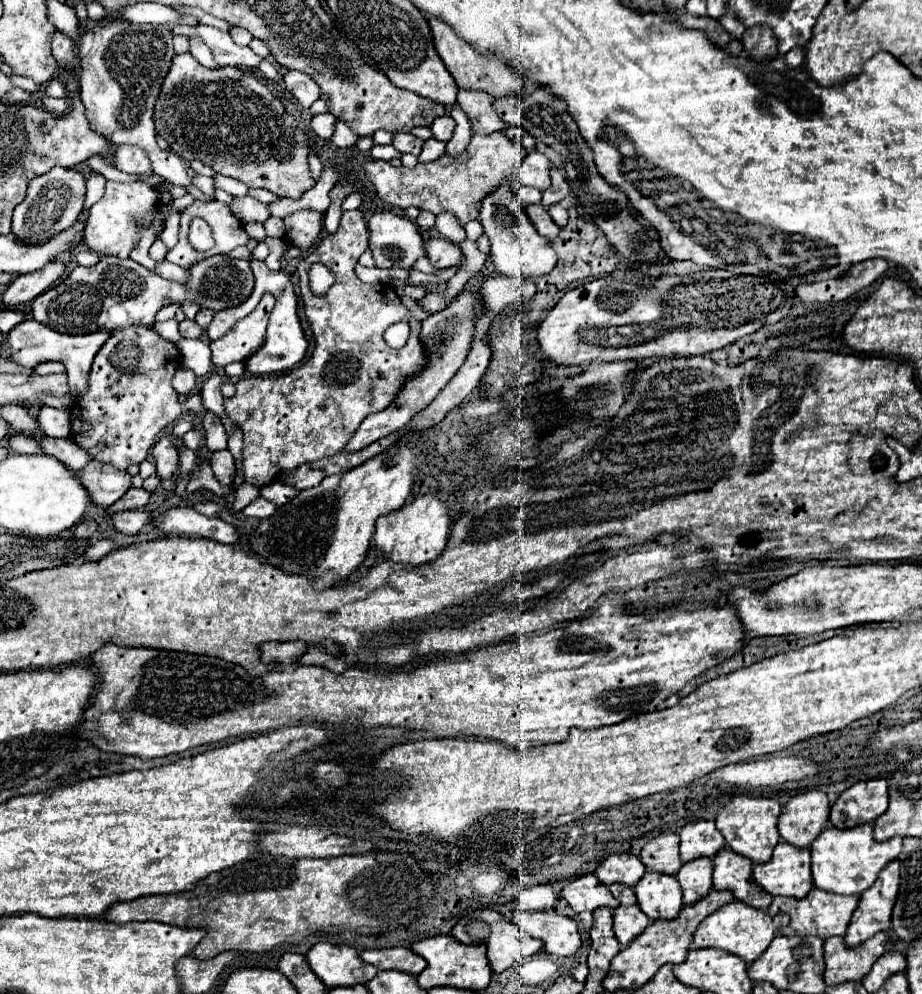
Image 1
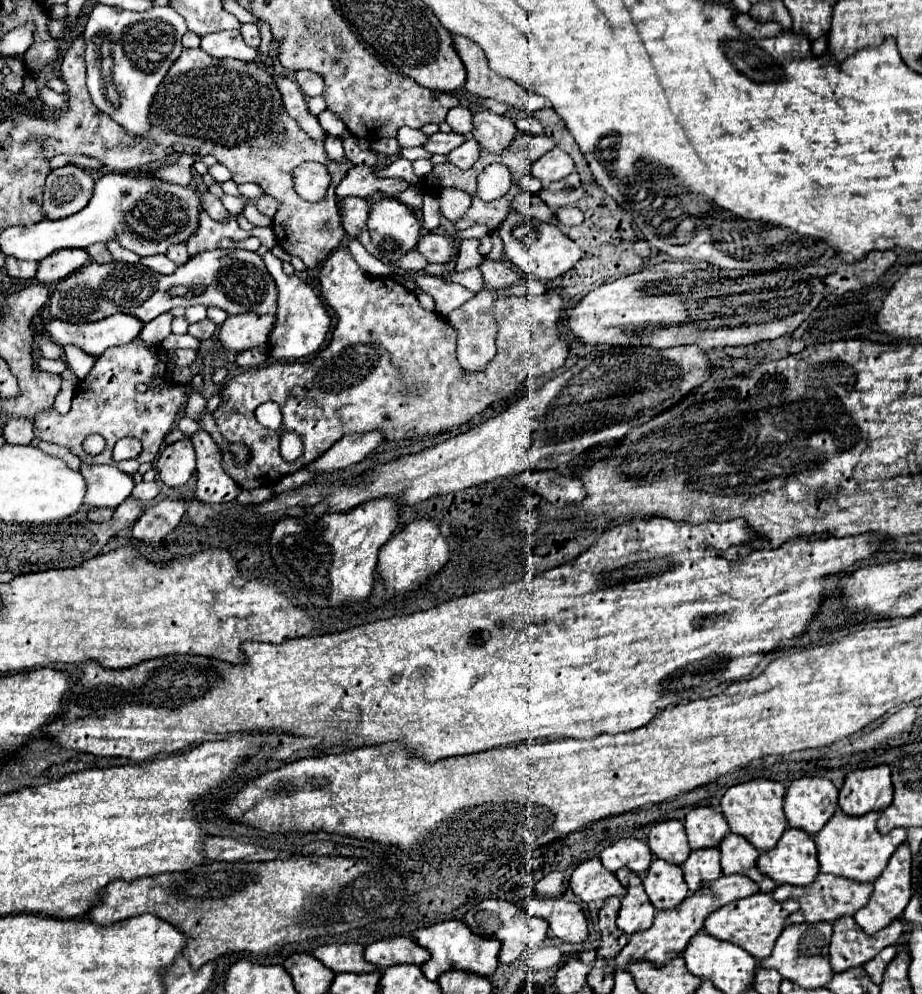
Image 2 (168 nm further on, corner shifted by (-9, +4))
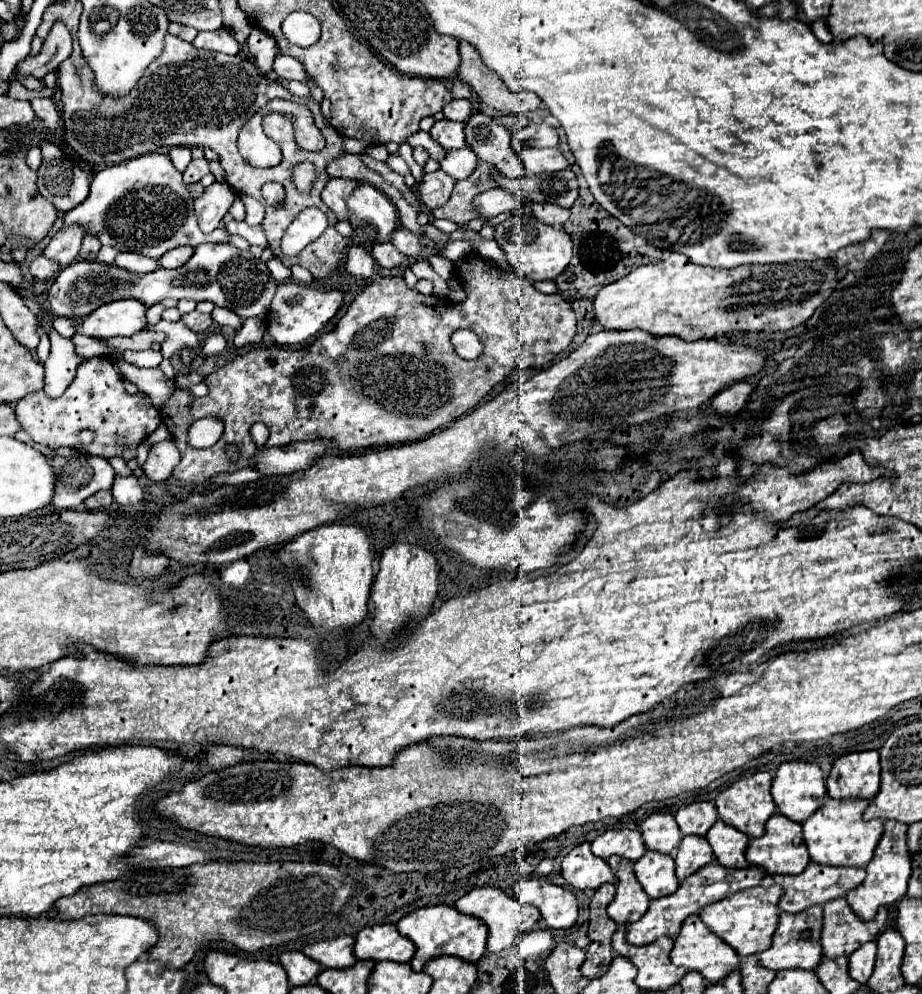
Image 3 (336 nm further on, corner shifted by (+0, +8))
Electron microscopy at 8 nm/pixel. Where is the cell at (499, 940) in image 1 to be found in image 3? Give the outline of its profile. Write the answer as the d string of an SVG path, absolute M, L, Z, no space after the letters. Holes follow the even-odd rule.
M493 887L473 889L465 897L461 897L455 903L455 907L457 907L457 911L461 911L465 915L475 915L477 919L481 919L489 927L489 953L501 953L501 951L509 949L521 933L533 929L535 923L539 921L537 907L531 907L531 905L525 905L525 903L517 903L517 899L509 897L505 891L493 889Z

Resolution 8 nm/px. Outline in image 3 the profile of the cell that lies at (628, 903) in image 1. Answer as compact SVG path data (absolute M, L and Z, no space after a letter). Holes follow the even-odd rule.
M611 857L607 859L607 863L619 879L615 899L607 907L607 915L617 925L631 925L645 915L649 907L649 897L641 891L641 885L637 885L637 879L633 875L633 863L621 857Z

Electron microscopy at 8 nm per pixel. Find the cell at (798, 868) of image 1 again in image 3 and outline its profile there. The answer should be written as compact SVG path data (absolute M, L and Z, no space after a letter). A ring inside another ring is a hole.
M773 815L765 825L765 835L759 839L751 839L749 849L747 849L747 861L755 867L761 867L769 875L773 875L773 873L799 875L811 861L809 853L807 853L807 845L803 841L801 825L783 815Z

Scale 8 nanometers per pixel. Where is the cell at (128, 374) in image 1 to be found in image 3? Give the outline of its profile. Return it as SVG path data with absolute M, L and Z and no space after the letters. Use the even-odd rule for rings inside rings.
M93 357L79 365L75 379L61 397L49 399L43 391L29 393L17 403L15 413L19 423L35 443L47 445L51 449L71 447L81 453L97 455L103 459L121 457L129 461L135 459L137 447L143 443L143 439L147 439L161 425L161 413L151 405L151 399L147 395L129 395L123 385L125 379L117 371L113 359ZM81 429L93 429L97 433L93 445L89 447L79 445L77 433ZM119 435L127 439L129 443L127 449L121 449L115 443Z

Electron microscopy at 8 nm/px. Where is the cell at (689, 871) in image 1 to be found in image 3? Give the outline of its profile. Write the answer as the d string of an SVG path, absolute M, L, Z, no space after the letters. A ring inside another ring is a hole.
M689 835L689 839L683 837L683 841L677 849L677 857L675 857L677 879L679 881L687 879L689 875L699 871L701 867L713 863L713 859L715 859L713 851L705 839L697 839L695 835Z

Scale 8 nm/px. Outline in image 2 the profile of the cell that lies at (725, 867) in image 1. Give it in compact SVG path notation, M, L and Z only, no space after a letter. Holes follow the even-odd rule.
M728 833L726 839L722 839L720 847L722 851L722 871L724 875L746 875L750 879L754 879L758 885L760 885L760 891L762 893L772 893L776 883L762 875L756 867L756 859L758 859L758 851L756 847L746 841L742 835L736 835L736 833Z

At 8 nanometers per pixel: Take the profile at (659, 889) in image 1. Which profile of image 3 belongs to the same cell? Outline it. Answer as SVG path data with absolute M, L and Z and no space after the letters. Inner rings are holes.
M647 851L635 863L635 875L649 899L659 899L677 891L679 881L675 877L675 863L671 855Z

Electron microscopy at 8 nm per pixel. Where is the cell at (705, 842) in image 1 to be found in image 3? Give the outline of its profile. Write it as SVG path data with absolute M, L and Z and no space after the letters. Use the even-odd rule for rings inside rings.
M709 801L691 803L675 813L675 821L683 835L705 837L705 833L717 823L717 809Z

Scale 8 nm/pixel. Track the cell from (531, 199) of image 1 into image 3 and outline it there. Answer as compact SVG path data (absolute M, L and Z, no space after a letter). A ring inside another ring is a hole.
M473 113L465 123L467 145L475 151L481 161L493 163L501 175L517 179L525 175L519 157L511 149L509 131L485 113Z

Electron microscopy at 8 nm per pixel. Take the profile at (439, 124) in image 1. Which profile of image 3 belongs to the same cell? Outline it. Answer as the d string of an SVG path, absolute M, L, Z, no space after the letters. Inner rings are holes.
M451 101L451 103L447 103L445 107L443 107L443 115L445 115L445 119L449 119L449 121L467 121L469 119L469 115L471 115L471 111L473 111L473 105L469 103L469 101Z

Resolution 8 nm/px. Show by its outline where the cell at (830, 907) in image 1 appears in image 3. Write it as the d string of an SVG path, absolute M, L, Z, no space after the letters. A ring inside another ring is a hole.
M809 863L807 869L803 873L799 873L797 877L789 877L789 875L767 875L761 885L763 887L771 887L771 885L781 885L783 887L783 897L779 903L779 909L785 913L801 913L813 905L823 905L827 901L845 897L849 891L853 891L855 887L859 887L865 879L865 871L857 871L855 867L821 867L819 863Z

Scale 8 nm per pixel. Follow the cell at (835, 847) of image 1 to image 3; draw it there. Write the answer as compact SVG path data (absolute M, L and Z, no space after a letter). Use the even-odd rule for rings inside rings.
M829 799L803 823L803 837L811 861L831 867L867 867L883 835L881 819L863 821L863 811L867 803L869 801L865 799L841 799L841 801Z

